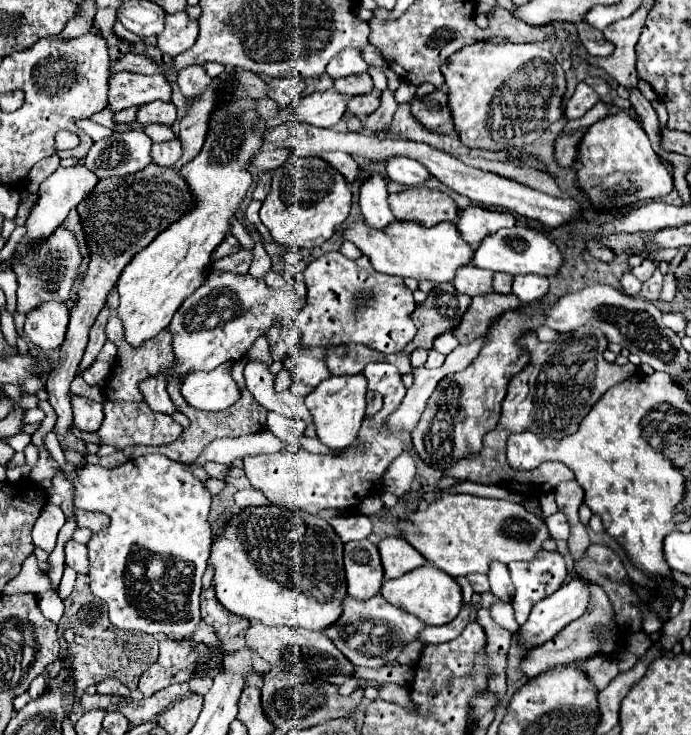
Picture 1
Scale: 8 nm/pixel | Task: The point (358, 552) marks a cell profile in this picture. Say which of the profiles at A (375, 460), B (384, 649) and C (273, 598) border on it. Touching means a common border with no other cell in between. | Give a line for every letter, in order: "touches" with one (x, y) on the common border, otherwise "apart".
A: apart
B: touches (362, 599)
C: touches (344, 569)

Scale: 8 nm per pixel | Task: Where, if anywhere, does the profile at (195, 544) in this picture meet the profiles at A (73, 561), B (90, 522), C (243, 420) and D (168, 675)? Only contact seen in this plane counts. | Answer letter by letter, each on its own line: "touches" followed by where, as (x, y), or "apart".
A: touches (87, 559)
B: touches (97, 512)
C: touches (160, 453)
D: touches (175, 638)

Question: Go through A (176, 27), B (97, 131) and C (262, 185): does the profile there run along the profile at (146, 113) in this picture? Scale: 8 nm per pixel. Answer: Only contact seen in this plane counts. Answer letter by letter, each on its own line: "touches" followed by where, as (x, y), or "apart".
A: apart
B: apart
C: apart

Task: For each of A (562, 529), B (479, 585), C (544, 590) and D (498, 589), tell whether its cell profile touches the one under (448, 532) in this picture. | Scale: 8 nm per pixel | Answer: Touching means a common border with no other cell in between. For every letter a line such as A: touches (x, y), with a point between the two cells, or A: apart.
A: touches (547, 527)
B: touches (476, 572)
C: touches (526, 560)
D: touches (498, 561)

